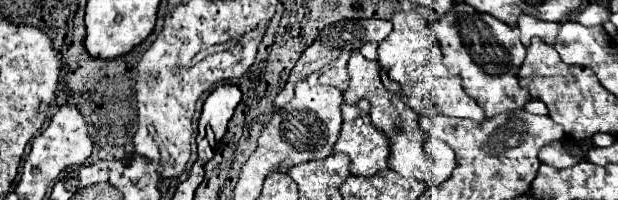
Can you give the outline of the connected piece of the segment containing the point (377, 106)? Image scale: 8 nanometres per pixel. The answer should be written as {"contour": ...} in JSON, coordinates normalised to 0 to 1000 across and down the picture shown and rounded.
{"contour":[[[570,260],[566,300],[563,300],[563,370],[566,370],[566,430],[557,460],[557,500],[563,520],[576,520],[583,500],[599,510],[602,620],[618,670],[625,670],[625,690],[631,700],[631,790],[628,790],[631,850],[638,850],[650,880],[667,880],[673,900],[689,900],[693,890],[689,860],[696,860],[699,800],[689,750],[693,670],[680,640],[680,580],[667,540],[660,540],[650,470],[638,470],[621,440],[621,420],[615,410],[615,320],[612,310],[599,310],[586,270]]]}

